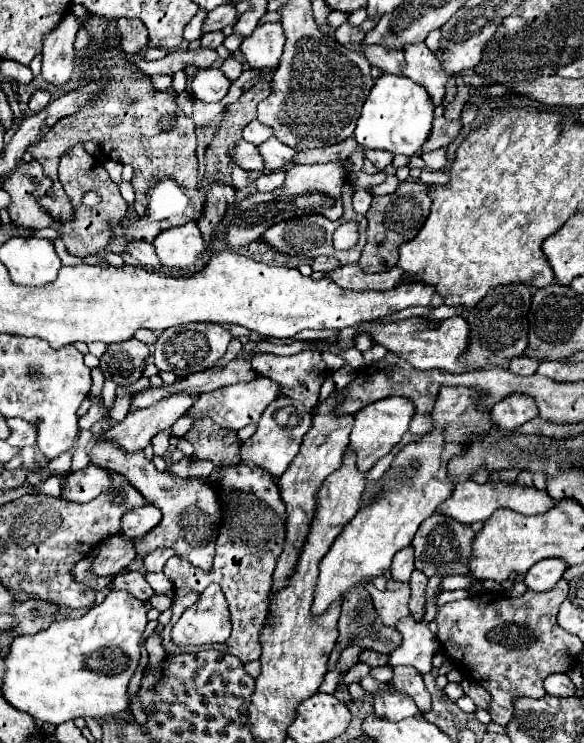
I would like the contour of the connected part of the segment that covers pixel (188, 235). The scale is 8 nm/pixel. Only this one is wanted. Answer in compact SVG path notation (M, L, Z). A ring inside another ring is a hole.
M193 221L159 233L153 245L161 263L173 271L189 271L191 267L197 267L207 249L197 223Z

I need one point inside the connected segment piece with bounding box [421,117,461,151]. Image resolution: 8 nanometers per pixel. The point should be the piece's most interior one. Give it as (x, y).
(443, 132)

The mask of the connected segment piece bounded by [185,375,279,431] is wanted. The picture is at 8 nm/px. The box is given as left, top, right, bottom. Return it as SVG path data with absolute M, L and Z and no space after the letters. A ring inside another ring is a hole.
M255 377L253 381L247 383L237 383L237 385L229 385L229 387L221 387L215 389L211 393L203 393L197 397L195 405L191 405L191 411L187 411L185 415L189 415L191 419L203 419L203 417L211 417L217 425L225 427L225 429L233 429L239 431L249 423L257 423L261 413L265 411L265 407L277 399L279 393L279 383L267 379L267 377Z

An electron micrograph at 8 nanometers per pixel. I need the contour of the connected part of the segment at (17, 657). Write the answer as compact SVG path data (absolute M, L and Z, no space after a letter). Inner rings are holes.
M111 591L105 601L93 607L85 617L55 621L49 629L35 635L15 637L11 653L5 657L5 683L3 695L7 701L31 713L39 723L61 725L75 717L115 717L119 713L131 713L129 705L129 681L137 671L141 659L141 639L147 627L147 611L143 603L125 591Z

